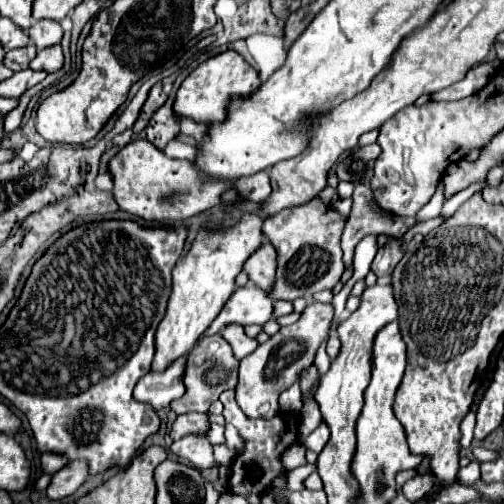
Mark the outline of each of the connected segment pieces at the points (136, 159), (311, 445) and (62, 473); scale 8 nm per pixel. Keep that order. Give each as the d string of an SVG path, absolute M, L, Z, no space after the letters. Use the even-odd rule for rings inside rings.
M137 138L121 148L107 164L107 170L113 178L113 196L121 210L131 216L143 218L145 222L153 220L173 220L185 222L191 216L209 210L221 202L221 190L227 188L223 182L213 182L201 178L197 168L189 160L167 158L151 142Z
M321 422L321 426L319 426L317 430L313 430L313 432L305 438L303 446L305 446L307 450L313 450L315 454L319 454L319 452L323 450L323 446L327 444L327 440L329 440L329 428L325 428L325 424Z
M77 460L71 462L69 466L61 468L59 472L55 472L51 476L49 488L47 488L47 496L51 500L61 500L71 496L83 482L87 480L87 470L85 470L85 462Z

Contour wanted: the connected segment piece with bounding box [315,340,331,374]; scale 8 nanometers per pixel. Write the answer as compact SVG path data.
M324 340L322 342L321 346L317 351L317 358L315 358L315 364L319 366L319 372L321 372L321 374L323 374L323 372L325 372L327 368L329 368L329 362L331 362L331 358L327 356L326 343L327 340Z

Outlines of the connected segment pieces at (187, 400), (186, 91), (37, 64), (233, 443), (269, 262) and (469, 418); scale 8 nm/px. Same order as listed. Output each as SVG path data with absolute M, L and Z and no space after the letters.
M221 334L205 336L203 340L199 340L199 344L187 356L187 366L185 366L185 374L183 374L183 384L187 390L179 400L171 402L171 410L175 410L177 414L207 412L209 406L219 398L219 394L223 390L237 386L237 366L239 366L239 362L233 358L231 346L225 342L225 338Z
M225 50L217 56L211 56L203 64L199 64L183 80L173 108L179 116L189 116L189 118L193 118L195 122L201 122L201 124L221 122L225 118L225 106L227 106L231 94L247 96L253 90L257 90L259 86L261 86L259 72L253 66L249 66L247 60L237 50Z
M55 44L55 46L49 46L45 50L39 50L37 56L31 60L29 64L33 70L45 70L45 72L55 72L63 66L63 52L61 52L61 46Z
M231 424L225 426L225 446L227 446L229 450L233 450L233 452L241 452L241 450L243 450L243 440L239 438L237 430L235 430Z
M263 242L263 246L259 246L253 256L249 256L249 260L243 264L243 270L247 272L249 280L263 288L263 290L271 290L273 284L273 272L275 272L275 248L271 246L271 242Z
M469 410L469 412L465 414L465 418L461 420L461 448L469 448L469 446L471 446L473 426L475 426L475 412Z

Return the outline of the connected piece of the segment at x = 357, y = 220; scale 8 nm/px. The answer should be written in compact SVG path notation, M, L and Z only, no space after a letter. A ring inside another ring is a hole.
M367 184L355 186L353 192L353 206L347 218L341 248L343 248L343 262L349 266L353 262L353 248L355 244L367 234L389 234L389 236L403 236L407 228L415 224L415 218L397 218L393 214L385 214L373 206L373 194Z

